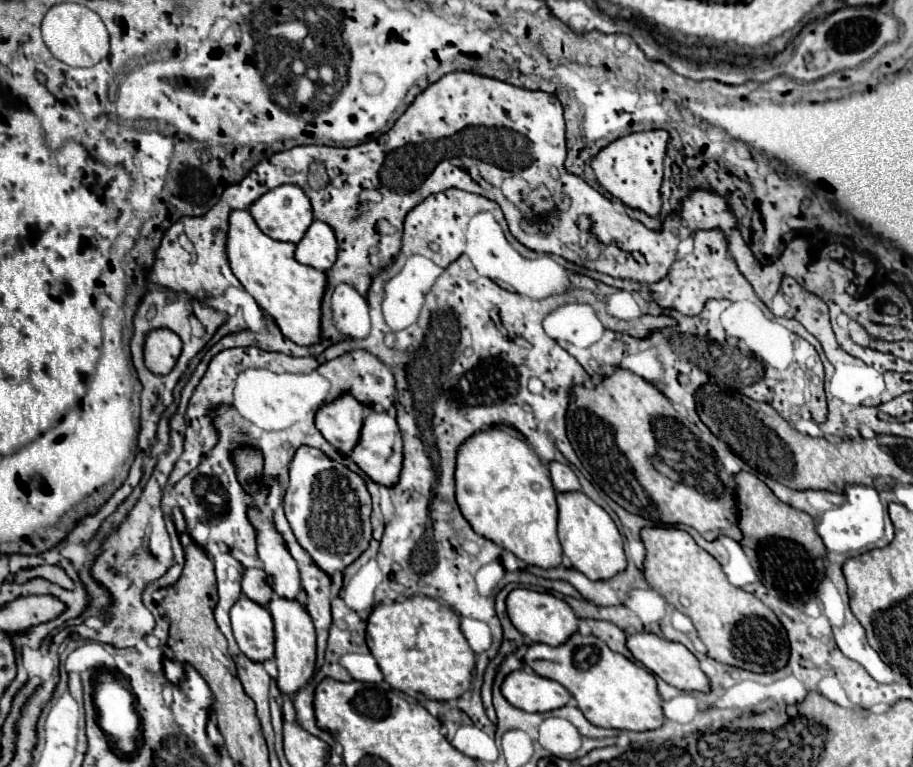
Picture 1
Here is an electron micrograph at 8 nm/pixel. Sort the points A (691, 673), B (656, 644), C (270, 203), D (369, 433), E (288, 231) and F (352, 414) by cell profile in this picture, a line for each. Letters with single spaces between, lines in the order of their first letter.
A B
C E
D
F

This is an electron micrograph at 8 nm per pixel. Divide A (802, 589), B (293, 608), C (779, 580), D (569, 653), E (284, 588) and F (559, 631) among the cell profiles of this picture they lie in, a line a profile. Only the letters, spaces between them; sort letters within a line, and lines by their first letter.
A C
B
D
E
F

